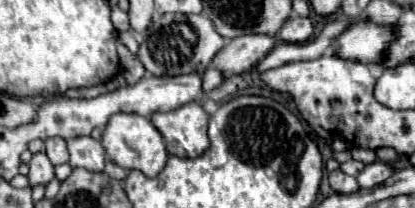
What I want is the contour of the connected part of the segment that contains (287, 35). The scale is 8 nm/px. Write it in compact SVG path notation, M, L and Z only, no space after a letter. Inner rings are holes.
M291 17L279 31L279 39L285 43L305 43L313 35L313 25L305 17Z

